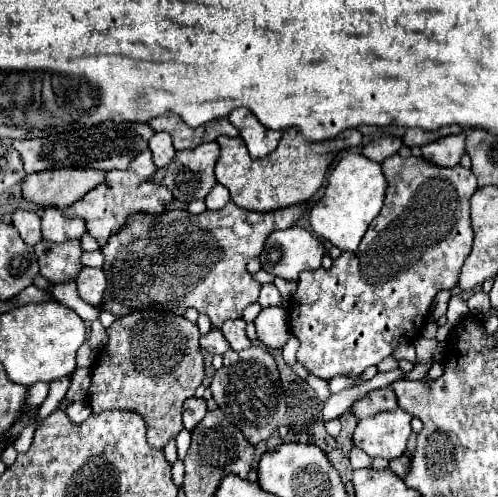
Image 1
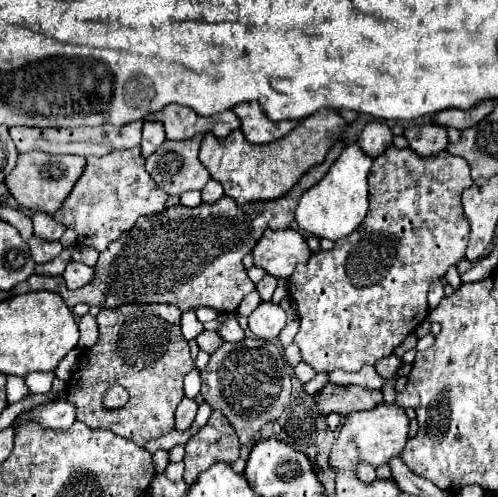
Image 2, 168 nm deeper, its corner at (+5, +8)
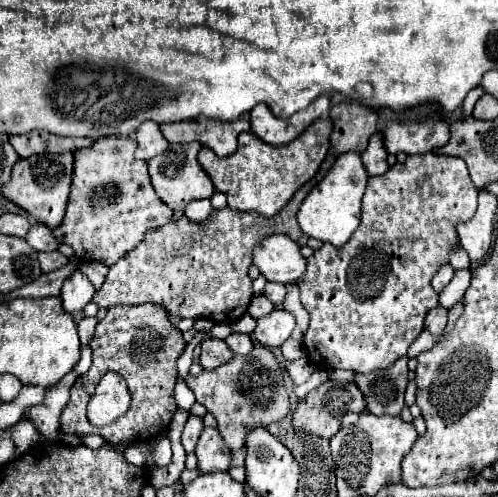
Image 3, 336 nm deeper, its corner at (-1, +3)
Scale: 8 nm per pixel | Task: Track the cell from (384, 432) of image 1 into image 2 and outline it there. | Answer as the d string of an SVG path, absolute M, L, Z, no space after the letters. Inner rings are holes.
M381 402L371 410L353 412L343 420L343 424L339 428L335 450L331 450L331 466L335 470L341 470L341 468L355 470L359 460L369 462L375 468L381 464L387 464L393 456L399 456L401 450L405 448L407 430L409 430L409 418L405 414L405 408L401 408L397 404Z

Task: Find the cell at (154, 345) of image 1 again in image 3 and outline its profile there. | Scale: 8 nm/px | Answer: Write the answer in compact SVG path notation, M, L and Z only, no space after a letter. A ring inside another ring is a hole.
M115 305L109 307L105 319L97 323L95 335L91 339L93 349L93 365L81 375L71 387L71 399L61 413L61 431L91 435L97 433L105 437L109 443L147 443L155 439L159 433L169 429L173 415L177 413L177 405L173 399L173 387L177 377L177 359L185 349L183 335L169 323L167 311L159 305ZM115 371L125 377L127 387L131 391L131 407L127 413L105 427L95 427L89 423L85 415L85 407L95 393L99 379L107 373Z

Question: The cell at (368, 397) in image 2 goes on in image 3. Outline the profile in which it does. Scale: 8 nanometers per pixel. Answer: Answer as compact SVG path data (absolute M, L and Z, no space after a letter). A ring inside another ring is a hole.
M329 379L323 385L319 385L319 389L313 389L307 397L303 397L299 401L299 405L293 411L291 427L293 427L295 433L309 433L313 437L331 439L337 433L337 419L341 419L345 415L345 411L355 411L355 413L367 411L363 393L357 389L355 383Z

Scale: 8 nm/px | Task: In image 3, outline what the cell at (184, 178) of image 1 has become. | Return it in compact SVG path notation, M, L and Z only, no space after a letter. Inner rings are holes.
M171 143L169 149L149 161L149 175L155 193L171 207L171 209L185 209L195 199L209 199L215 189L209 175L201 169L197 161L197 153L201 143Z

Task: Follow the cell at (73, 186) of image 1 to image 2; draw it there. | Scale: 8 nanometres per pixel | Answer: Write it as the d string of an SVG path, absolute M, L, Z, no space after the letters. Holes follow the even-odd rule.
M27 152L21 154L17 160L17 166L13 172L5 178L5 184L13 198L19 202L23 208L31 208L35 212L47 212L53 214L69 192L73 190L73 184L81 178L81 172L85 170L85 158L81 156L53 156L53 154L43 154L43 152Z

